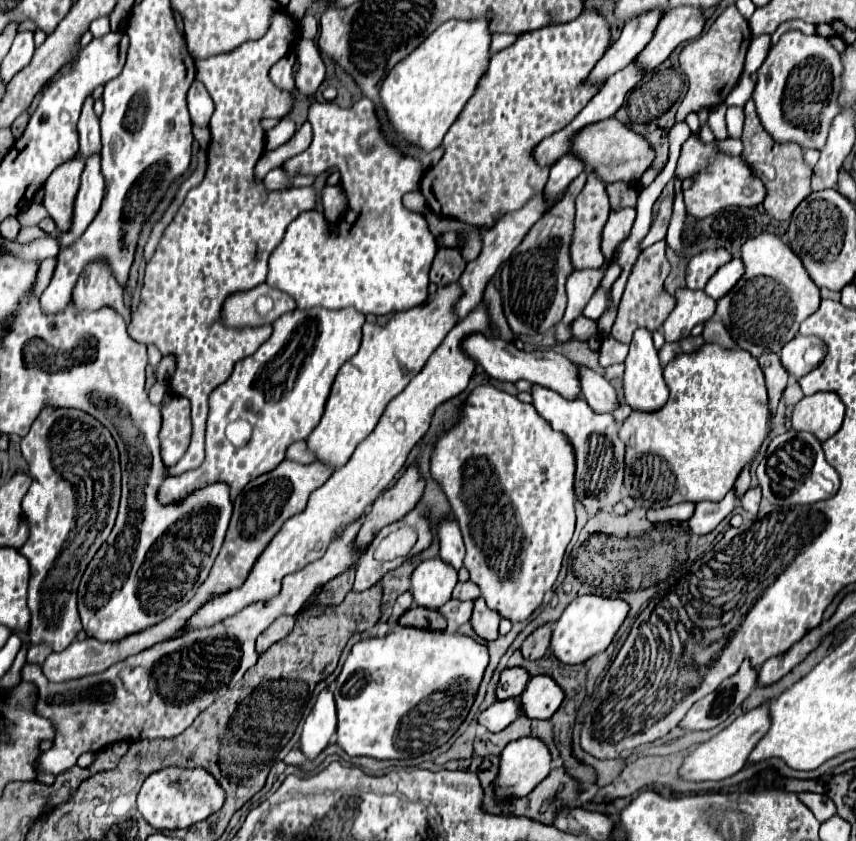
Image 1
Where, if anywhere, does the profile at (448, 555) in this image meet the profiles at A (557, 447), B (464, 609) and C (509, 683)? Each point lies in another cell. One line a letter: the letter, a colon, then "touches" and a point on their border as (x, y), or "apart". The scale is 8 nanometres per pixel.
A: touches (462, 540)
B: apart
C: apart

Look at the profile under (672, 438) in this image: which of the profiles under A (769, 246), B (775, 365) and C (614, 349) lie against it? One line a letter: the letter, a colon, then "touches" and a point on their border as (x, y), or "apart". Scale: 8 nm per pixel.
A: touches (747, 352)
B: touches (765, 385)
C: apart

